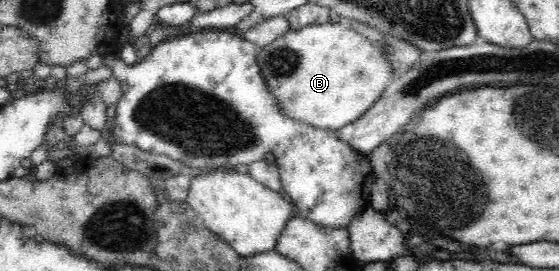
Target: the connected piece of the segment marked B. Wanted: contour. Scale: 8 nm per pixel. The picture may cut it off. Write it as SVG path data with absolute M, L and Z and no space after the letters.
M325 23L323 25L313 25L309 27L303 27L301 31L294 31L293 29L285 32L281 37L278 37L265 49L259 49L259 55L257 55L257 60L259 60L259 67L261 68L261 75L268 85L269 91L278 99L280 103L280 108L285 115L289 118L299 120L301 123L309 124L309 126L317 127L321 130L341 130L345 125L355 123L357 119L361 119L368 109L384 94L385 87L391 83L393 79L393 67L391 63L381 55L381 51L371 43L367 41L363 34L357 32L357 30L349 27L345 23Z

